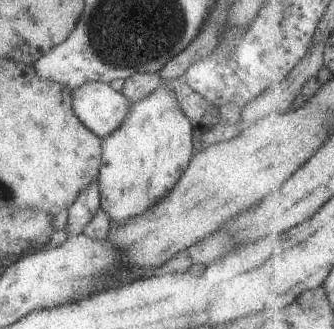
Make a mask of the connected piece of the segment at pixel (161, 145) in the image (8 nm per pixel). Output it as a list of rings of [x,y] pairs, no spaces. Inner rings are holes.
[[[165,82],[145,99],[130,102],[123,123],[110,136],[102,138],[100,209],[119,225],[150,210],[187,169],[196,151],[195,134],[196,129],[180,108],[175,92]]]

